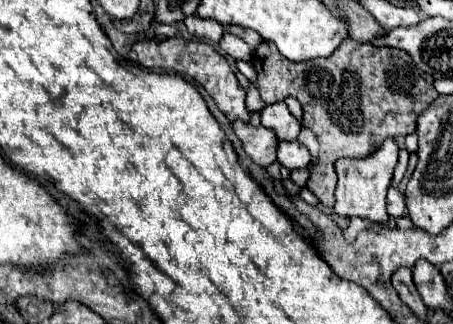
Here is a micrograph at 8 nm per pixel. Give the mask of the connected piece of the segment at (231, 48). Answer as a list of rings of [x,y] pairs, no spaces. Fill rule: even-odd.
[[[231,33],[223,35],[223,39],[219,41],[219,49],[225,55],[233,57],[233,59],[241,59],[241,61],[249,61],[251,59],[251,47],[243,39],[239,39],[239,37],[231,35]]]

